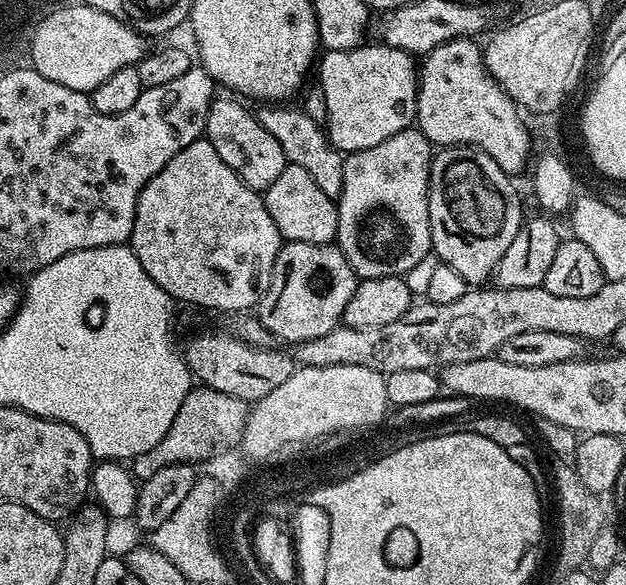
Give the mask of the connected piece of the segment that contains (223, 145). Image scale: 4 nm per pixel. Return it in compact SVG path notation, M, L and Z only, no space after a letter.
M220 98L210 103L208 118L205 121L205 137L216 154L232 171L234 171L249 187L263 192L275 182L287 165L285 153L279 142L265 128L254 113L243 106L238 99Z

